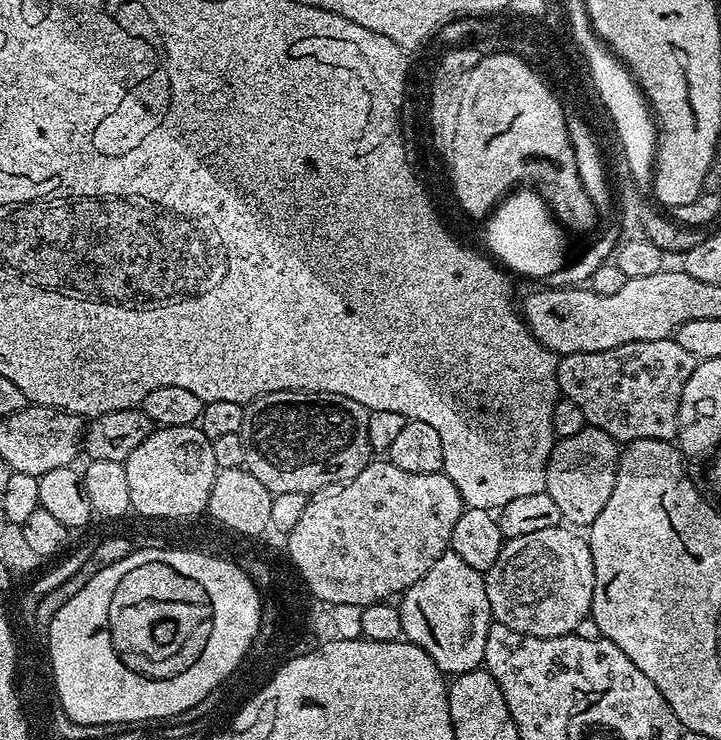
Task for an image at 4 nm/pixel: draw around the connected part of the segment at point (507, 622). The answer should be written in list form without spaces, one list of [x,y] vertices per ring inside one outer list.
[[[568,526],[537,530],[534,534],[522,534],[522,538],[513,540],[505,539],[498,554],[498,562],[494,562],[494,566],[490,566],[490,570],[484,573],[484,585],[495,623],[527,636],[550,638],[573,635],[578,622],[589,619],[592,611],[594,562],[590,546],[579,531]]]

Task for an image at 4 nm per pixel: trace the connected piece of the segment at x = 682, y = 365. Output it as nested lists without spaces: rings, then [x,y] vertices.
[[[674,338],[626,342],[614,350],[579,352],[556,361],[560,396],[582,409],[585,425],[606,430],[617,442],[676,440],[682,390],[698,361]]]

